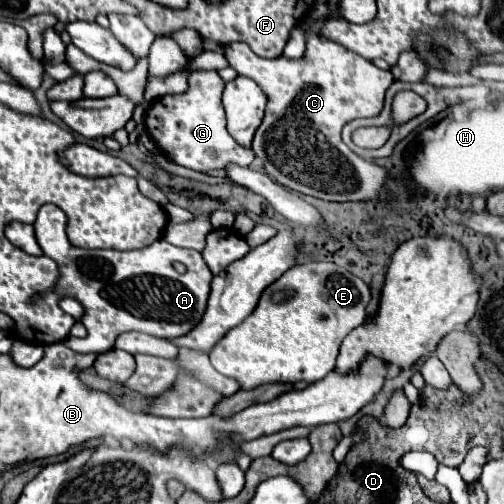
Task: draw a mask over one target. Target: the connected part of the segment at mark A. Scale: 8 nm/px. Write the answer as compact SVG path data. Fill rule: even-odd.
M43 205L33 227L43 253L59 263L59 295L75 297L85 309L83 325L87 329L87 337L69 337L67 343L67 347L77 353L109 351L113 349L117 335L125 331L141 331L163 339L187 335L205 313L213 275L217 275L219 269L225 269L227 263L241 259L250 251L245 239L235 235L235 229L213 229L215 233L207 235L203 257L193 249L179 249L163 239L137 251L79 249L69 243L65 235L67 217L55 205ZM175 261L187 267L183 275L175 271Z

